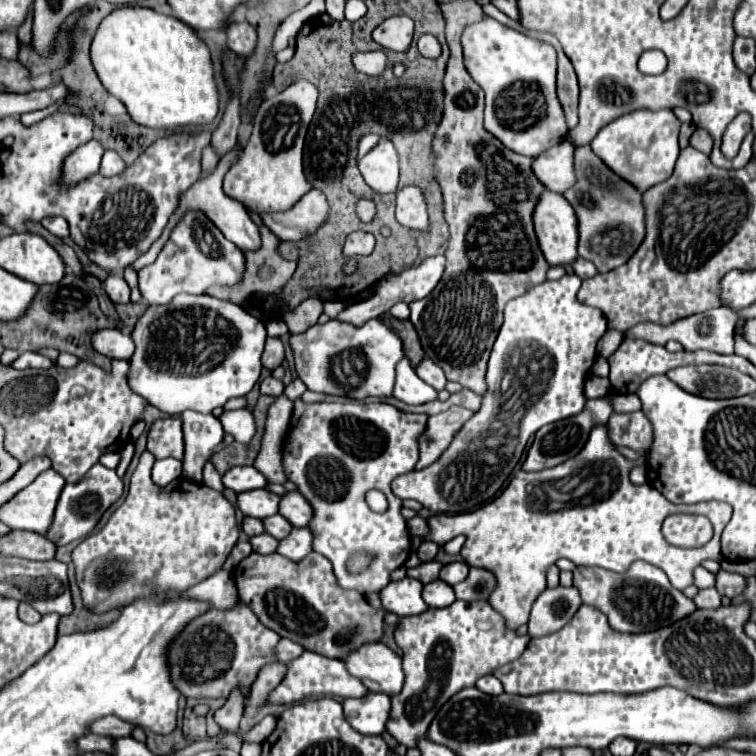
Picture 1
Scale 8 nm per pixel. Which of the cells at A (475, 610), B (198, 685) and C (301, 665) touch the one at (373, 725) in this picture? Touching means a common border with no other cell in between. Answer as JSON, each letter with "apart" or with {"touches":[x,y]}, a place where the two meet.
{"A":{"touches":[389,713]},"B":"apart","C":{"touches":[356,697]}}

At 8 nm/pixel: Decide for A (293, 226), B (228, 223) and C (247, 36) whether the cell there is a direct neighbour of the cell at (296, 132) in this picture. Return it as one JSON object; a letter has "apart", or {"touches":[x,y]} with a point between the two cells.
{"A":{"touches":[291,207]},"B":{"touches":[224,178]},"C":"apart"}

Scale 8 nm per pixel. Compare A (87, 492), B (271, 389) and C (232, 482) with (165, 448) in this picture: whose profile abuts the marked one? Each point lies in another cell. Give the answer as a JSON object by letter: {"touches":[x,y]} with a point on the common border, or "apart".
{"A":"apart","B":"apart","C":"apart"}

